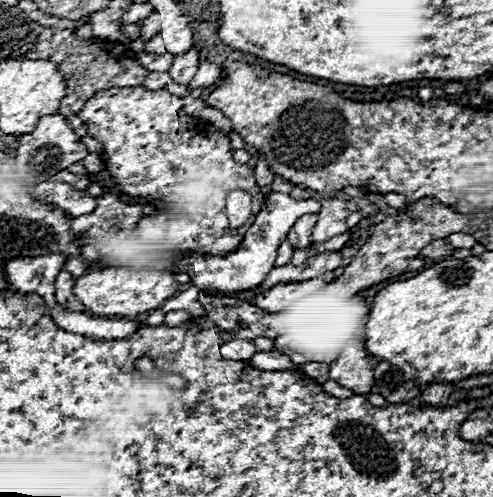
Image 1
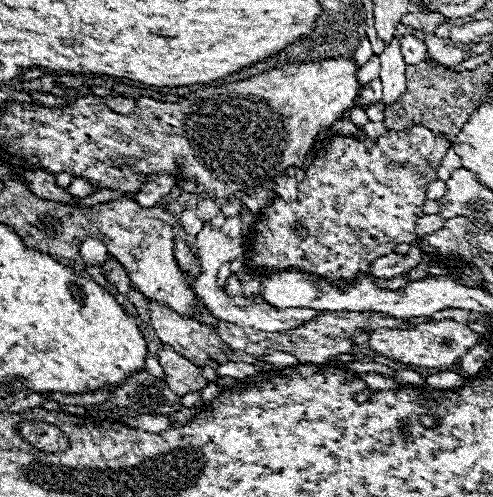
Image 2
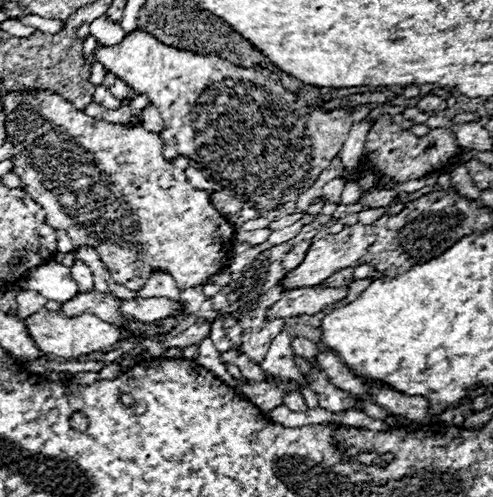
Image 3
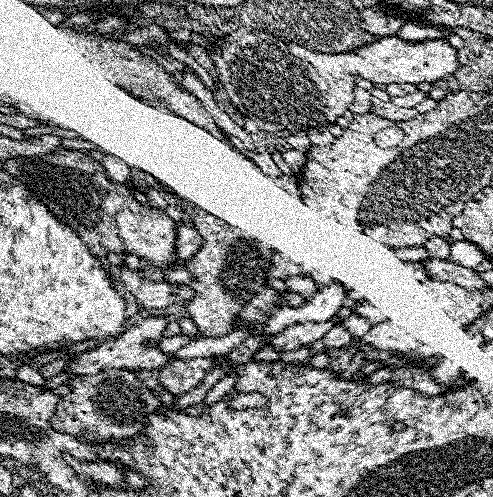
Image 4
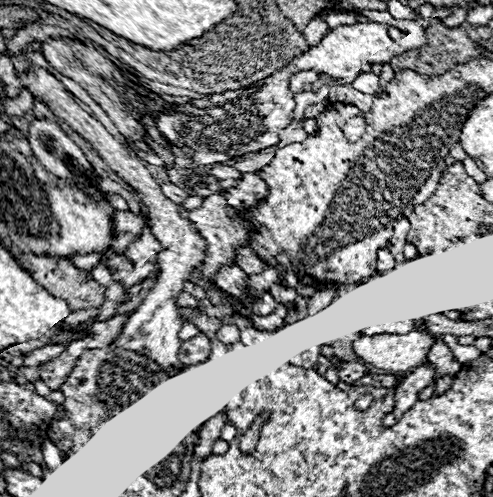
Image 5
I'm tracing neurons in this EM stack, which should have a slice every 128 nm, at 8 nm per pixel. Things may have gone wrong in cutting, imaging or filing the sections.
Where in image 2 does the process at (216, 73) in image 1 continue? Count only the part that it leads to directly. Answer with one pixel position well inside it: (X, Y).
(365, 50)

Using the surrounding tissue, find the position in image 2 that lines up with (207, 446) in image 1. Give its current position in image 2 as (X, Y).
(338, 486)

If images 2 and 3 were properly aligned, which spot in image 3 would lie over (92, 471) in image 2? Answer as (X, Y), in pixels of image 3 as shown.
(357, 481)

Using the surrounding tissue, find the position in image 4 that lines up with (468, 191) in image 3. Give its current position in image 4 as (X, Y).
(26, 150)

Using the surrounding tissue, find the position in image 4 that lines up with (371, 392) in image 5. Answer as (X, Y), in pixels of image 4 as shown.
(384, 385)

